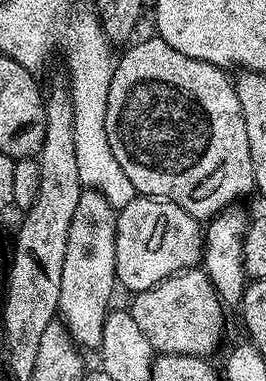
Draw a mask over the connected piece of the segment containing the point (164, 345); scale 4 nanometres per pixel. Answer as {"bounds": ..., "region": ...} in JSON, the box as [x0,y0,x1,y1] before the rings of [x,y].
{"bounds":[131,267,225,357],"region":[[[200,267],[177,272],[149,290],[132,297],[131,311],[139,330],[151,342],[154,353],[212,357],[225,332],[225,312],[209,276]]]}

